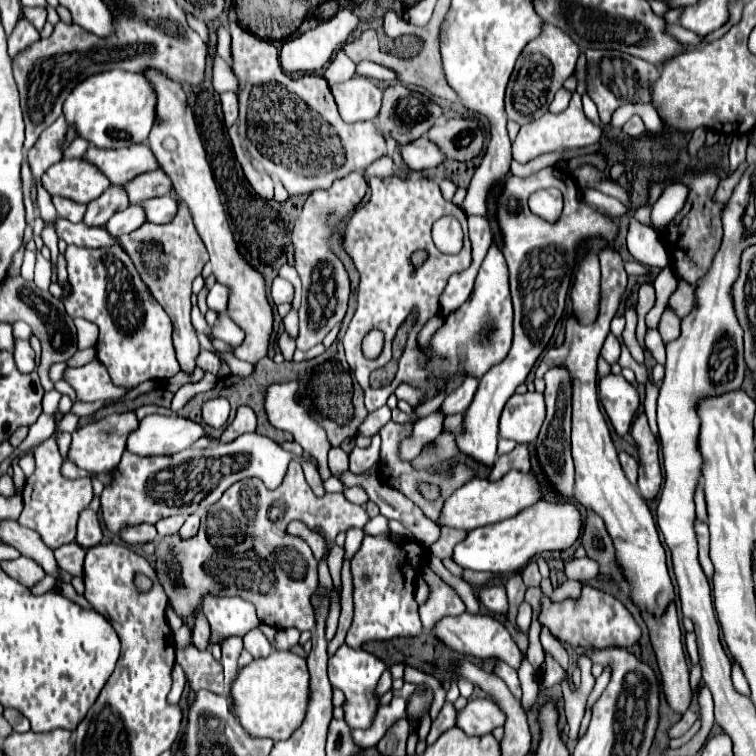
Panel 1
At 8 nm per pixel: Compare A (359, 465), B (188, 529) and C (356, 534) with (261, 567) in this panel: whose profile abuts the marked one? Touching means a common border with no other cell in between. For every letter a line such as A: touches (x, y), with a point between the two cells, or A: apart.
A: apart
B: touches (192, 535)
C: touches (355, 527)

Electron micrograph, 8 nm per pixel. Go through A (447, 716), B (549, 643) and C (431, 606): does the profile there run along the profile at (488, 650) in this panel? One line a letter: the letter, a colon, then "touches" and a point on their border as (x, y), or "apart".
A: apart
B: apart
C: touches (445, 616)

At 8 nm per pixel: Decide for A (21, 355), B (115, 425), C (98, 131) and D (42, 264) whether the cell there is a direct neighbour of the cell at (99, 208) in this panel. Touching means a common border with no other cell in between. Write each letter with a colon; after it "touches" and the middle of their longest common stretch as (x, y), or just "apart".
A: apart
B: apart
C: apart
D: apart

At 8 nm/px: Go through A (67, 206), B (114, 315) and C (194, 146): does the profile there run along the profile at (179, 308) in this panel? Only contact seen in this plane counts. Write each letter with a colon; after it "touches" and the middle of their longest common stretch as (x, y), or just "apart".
A: apart
B: touches (169, 319)
C: touches (192, 222)

